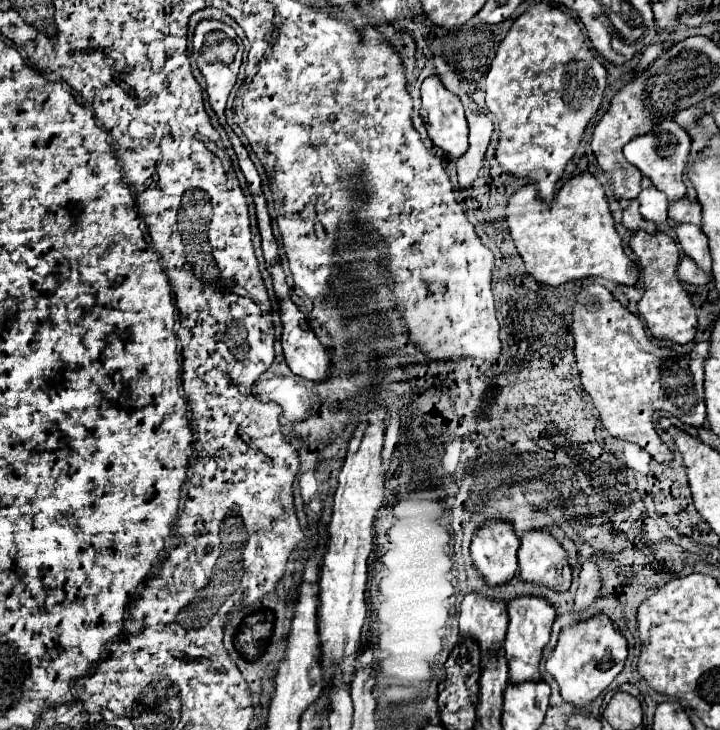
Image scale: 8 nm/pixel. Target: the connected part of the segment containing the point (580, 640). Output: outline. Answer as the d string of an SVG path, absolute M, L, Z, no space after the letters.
M592 617L574 627L566 627L560 633L558 645L546 663L546 671L560 687L560 695L574 707L586 707L592 703L622 671L626 661L626 639L612 627L606 617Z

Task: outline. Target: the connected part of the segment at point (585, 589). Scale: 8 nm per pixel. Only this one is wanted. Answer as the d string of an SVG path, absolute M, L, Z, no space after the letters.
M588 561L580 569L580 583L576 591L576 601L574 601L574 611L586 609L600 593L600 579L598 579L598 569L594 561Z

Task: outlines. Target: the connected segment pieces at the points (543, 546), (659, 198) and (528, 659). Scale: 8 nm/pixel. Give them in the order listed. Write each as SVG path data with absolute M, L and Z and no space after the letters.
M544 531L526 533L520 543L518 563L522 581L560 593L568 591L572 575L562 545Z
M642 177L642 191L638 195L640 201L640 213L644 219L660 225L668 219L668 201L666 195L660 193L648 177Z
M520 597L508 603L508 631L504 639L504 655L508 661L510 669L510 685L518 685L524 681L540 681L540 671L538 663L542 659L542 649L548 645L550 639L550 629L554 623L554 607L544 601L542 597Z

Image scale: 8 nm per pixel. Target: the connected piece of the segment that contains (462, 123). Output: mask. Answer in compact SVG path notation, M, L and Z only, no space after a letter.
M430 75L428 79L424 79L420 93L422 93L420 117L426 125L428 137L432 139L432 143L436 147L446 151L450 157L454 157L454 159L462 157L462 153L466 153L466 147L468 147L468 125L466 125L466 117L464 117L460 99L454 93L450 93L448 89L444 89L444 85L438 81L436 75Z

